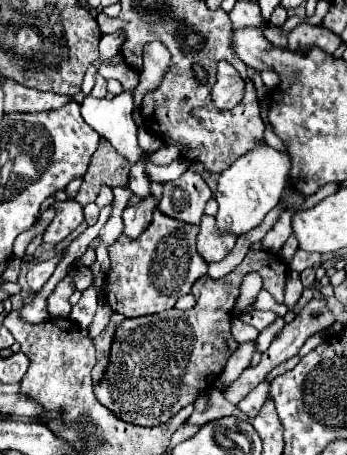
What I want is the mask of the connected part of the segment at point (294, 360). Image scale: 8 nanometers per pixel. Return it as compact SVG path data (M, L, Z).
M295 355L295 357L291 357L291 359L287 359L285 363L281 363L277 369L273 369L269 375L267 375L267 379L271 381L271 379L275 379L275 377L279 377L279 375L283 375L283 373L287 373L287 371L291 371L297 363L299 363L299 355Z

